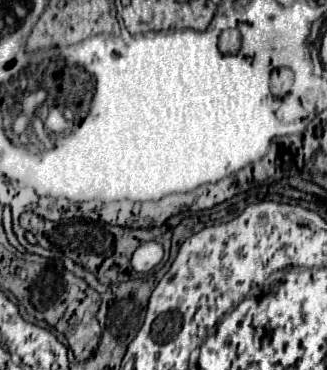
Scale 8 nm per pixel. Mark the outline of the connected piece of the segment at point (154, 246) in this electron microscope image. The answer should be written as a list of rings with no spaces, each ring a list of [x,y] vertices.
[[[147,241],[133,253],[131,265],[135,271],[149,271],[163,259],[163,247],[157,241]]]

